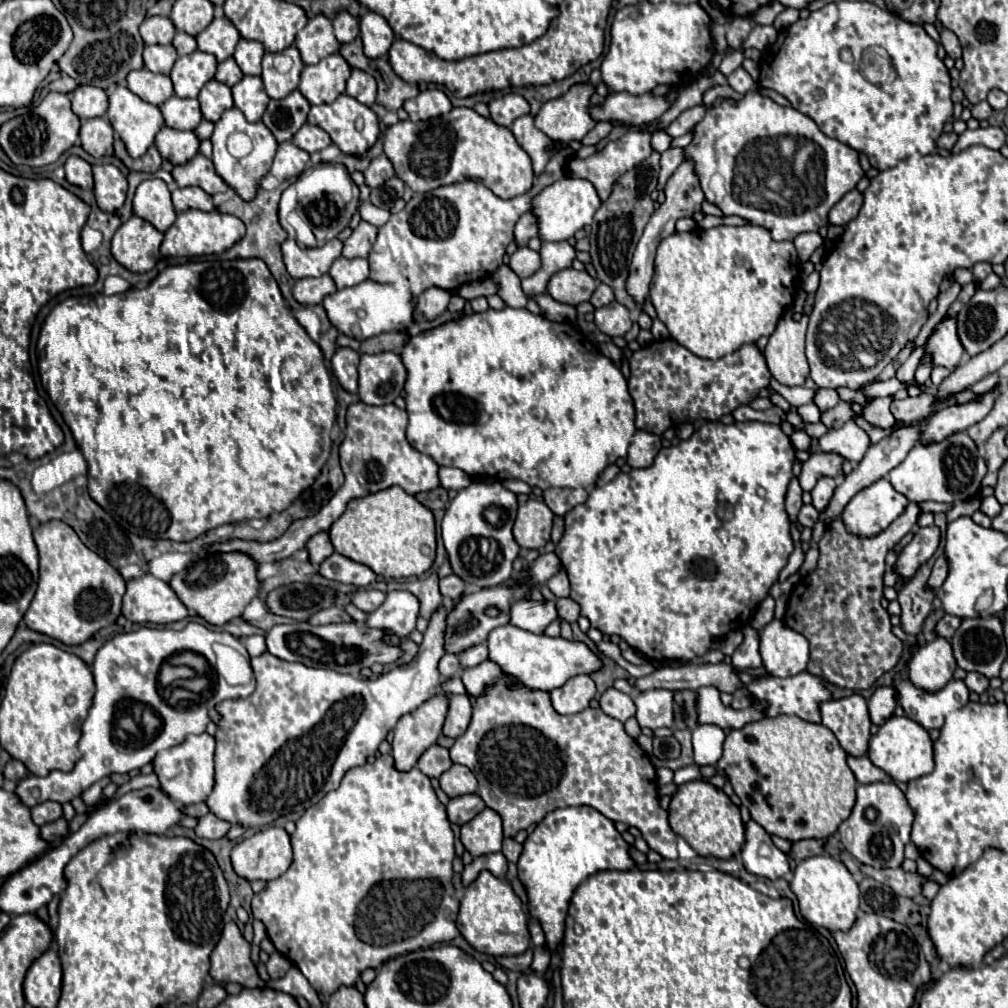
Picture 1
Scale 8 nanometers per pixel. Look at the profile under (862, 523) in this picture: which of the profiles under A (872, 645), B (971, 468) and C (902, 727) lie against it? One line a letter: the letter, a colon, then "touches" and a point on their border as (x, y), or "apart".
A: touches (875, 534)
B: touches (898, 490)
C: apart

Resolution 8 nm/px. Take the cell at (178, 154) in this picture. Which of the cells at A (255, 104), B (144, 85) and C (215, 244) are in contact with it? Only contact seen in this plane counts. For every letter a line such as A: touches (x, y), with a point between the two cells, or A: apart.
A: apart
B: apart
C: apart

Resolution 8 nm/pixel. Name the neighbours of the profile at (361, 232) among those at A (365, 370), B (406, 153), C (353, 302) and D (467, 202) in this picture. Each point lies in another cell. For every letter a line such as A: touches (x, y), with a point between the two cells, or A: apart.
A: apart
B: apart
C: apart
D: touches (374, 242)

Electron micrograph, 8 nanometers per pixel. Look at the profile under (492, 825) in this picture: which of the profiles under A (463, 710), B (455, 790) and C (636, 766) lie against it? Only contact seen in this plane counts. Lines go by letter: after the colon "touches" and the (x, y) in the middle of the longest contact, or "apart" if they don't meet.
A: apart
B: apart
C: touches (500, 818)

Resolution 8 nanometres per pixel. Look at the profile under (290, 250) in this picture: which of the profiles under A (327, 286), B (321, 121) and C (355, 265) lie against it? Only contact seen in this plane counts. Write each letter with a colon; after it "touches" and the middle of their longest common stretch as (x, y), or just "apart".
A: touches (312, 276)
B: apart
C: touches (332, 263)

